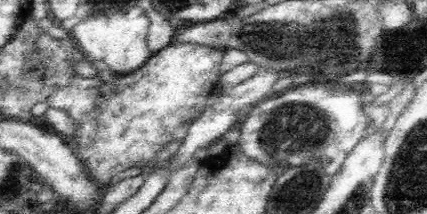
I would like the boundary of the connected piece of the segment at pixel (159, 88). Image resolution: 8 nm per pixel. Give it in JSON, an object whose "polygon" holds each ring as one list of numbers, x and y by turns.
{"polygon":[[179,45,176,48,166,46,150,57,147,57,145,62,139,67,136,67,136,69,123,73,115,73,115,71,113,71,111,73,113,77,107,79,107,81,100,79,99,75,95,75,95,77,81,77,81,75,77,75,77,73,71,73,70,79,64,85,54,86,54,89,50,90,49,94,46,94,43,101,45,101,49,107,55,108,69,117,69,133,67,133,67,135,75,139,75,143,77,143,75,151,78,153,78,156,85,161,90,174,95,179,107,183,114,174,121,173,121,171,125,171,125,169,132,167,146,169,152,163,156,153,165,147,167,143,183,139,187,127,189,127,189,123,201,113,201,109,207,105,208,99,211,98,214,93,216,82,221,75,221,62,225,59,225,53,225,50,211,49,203,45]]}

